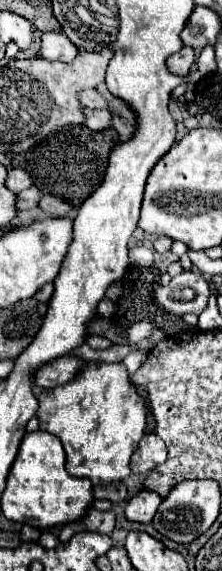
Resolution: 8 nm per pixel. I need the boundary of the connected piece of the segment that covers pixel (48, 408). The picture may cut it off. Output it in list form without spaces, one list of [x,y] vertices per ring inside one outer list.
[[[90,363],[70,383],[46,389],[38,395],[40,429],[56,435],[66,454],[66,471],[72,477],[86,477],[92,485],[118,483],[130,475],[130,455],[140,443],[146,427],[146,407],[138,391],[130,385],[128,371],[122,363]]]

